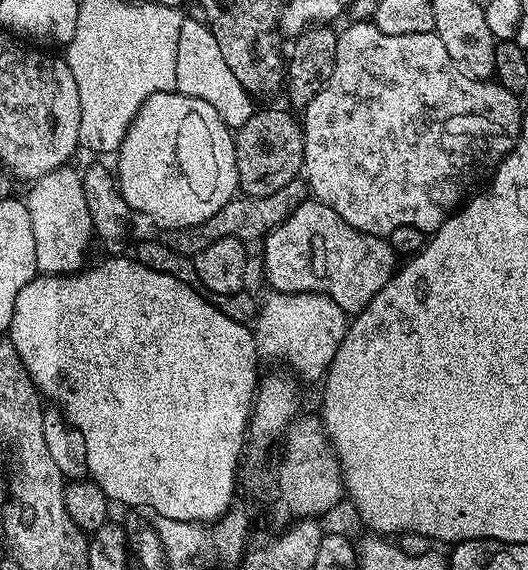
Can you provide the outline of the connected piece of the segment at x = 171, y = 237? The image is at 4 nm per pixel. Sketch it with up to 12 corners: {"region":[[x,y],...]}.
{"region":[[298,178],[266,196],[238,195],[207,222],[163,239],[190,258],[230,236],[257,242],[306,199]]}

